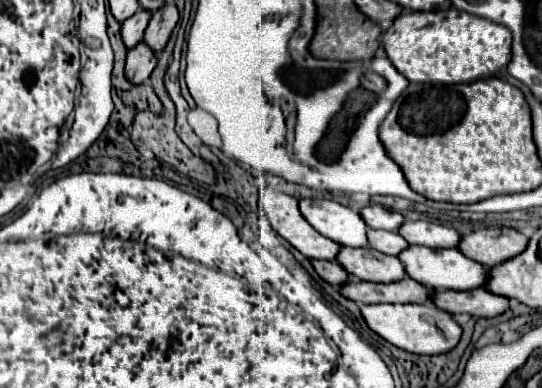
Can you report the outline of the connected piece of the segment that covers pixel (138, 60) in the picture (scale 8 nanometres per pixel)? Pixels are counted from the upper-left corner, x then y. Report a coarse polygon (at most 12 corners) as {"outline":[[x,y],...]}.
{"outline":[[141,42],[127,52],[125,78],[143,84],[151,76],[155,54]]}

